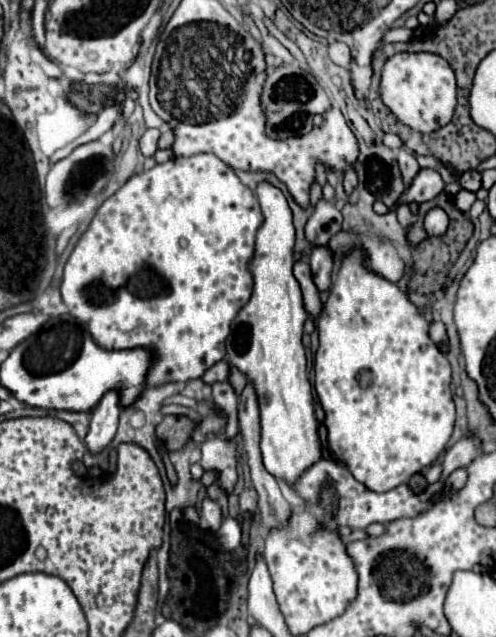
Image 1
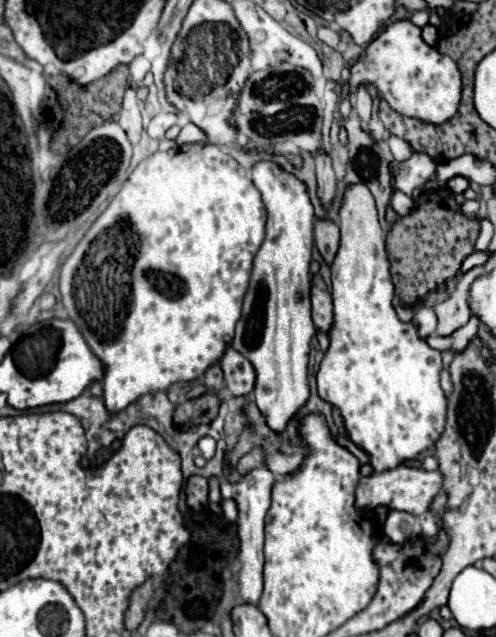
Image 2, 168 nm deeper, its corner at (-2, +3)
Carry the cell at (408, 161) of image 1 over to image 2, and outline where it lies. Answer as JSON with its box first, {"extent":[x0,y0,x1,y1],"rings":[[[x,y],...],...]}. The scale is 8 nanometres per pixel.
{"extent":[394,152,436,194],"rings":[[[414,152],[408,160],[400,162],[394,174],[394,188],[412,194],[414,188],[424,186],[436,172],[436,162],[430,156],[424,156],[422,152]]]}

